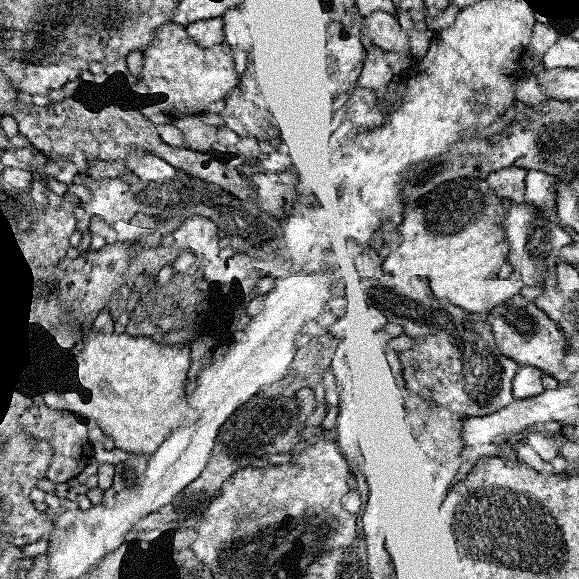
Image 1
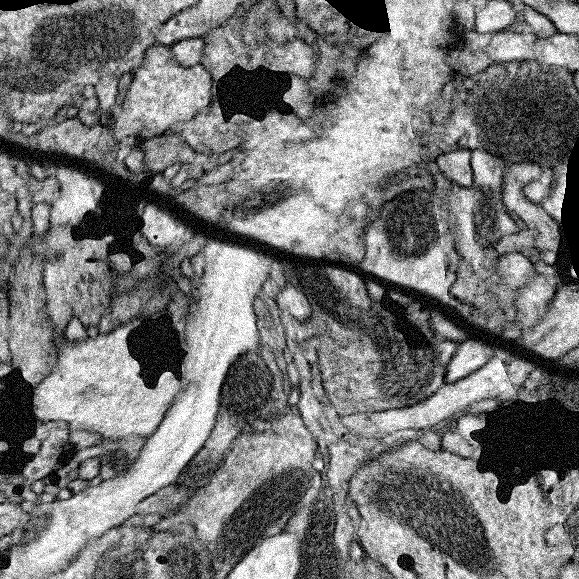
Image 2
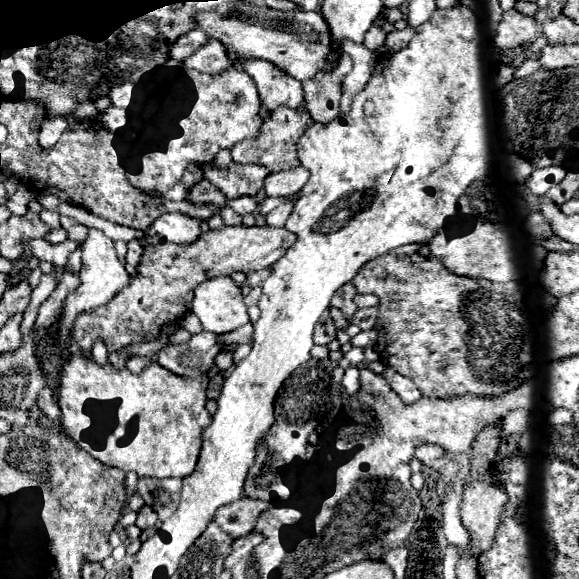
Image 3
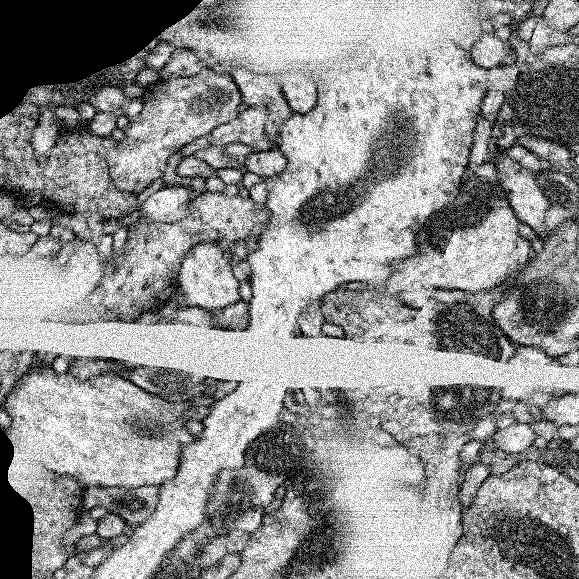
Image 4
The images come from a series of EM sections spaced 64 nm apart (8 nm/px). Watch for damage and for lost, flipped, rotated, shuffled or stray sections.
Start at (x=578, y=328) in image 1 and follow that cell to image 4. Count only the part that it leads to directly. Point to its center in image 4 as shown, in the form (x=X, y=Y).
(x=539, y=198)

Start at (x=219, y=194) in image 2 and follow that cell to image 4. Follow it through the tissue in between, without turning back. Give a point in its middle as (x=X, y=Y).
(x=139, y=277)

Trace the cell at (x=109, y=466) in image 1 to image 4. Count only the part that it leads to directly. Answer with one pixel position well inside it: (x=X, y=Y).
(x=111, y=527)

